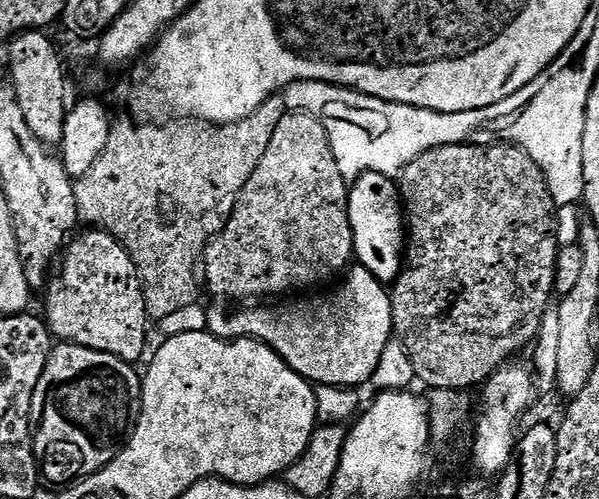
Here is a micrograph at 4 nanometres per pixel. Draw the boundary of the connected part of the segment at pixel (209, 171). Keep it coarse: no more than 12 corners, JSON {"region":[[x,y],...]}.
{"region":[[282,116],[113,121],[75,179],[148,317],[201,301],[204,250]]}

